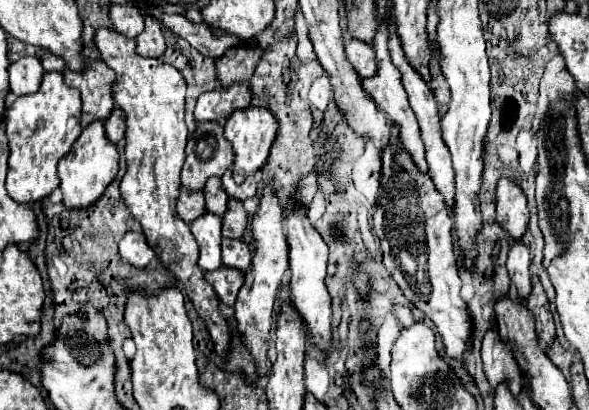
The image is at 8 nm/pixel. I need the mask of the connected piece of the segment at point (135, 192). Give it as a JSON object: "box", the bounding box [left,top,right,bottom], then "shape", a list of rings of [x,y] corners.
{"box":[94,27,230,355],"shape":[[[100,27],[94,35],[94,43],[102,53],[108,67],[116,71],[116,83],[112,85],[112,97],[116,105],[126,113],[126,175],[120,181],[120,193],[130,209],[132,217],[142,225],[150,247],[160,261],[174,271],[176,279],[184,283],[190,301],[198,315],[206,321],[214,349],[224,355],[230,341],[230,327],[220,315],[218,297],[204,279],[204,271],[198,265],[198,243],[192,237],[188,223],[176,213],[176,199],[180,191],[180,169],[184,163],[184,147],[188,139],[184,123],[184,95],[186,81],[176,67],[160,63],[160,59],[140,57],[134,51],[134,41],[126,39],[114,29]]]}

